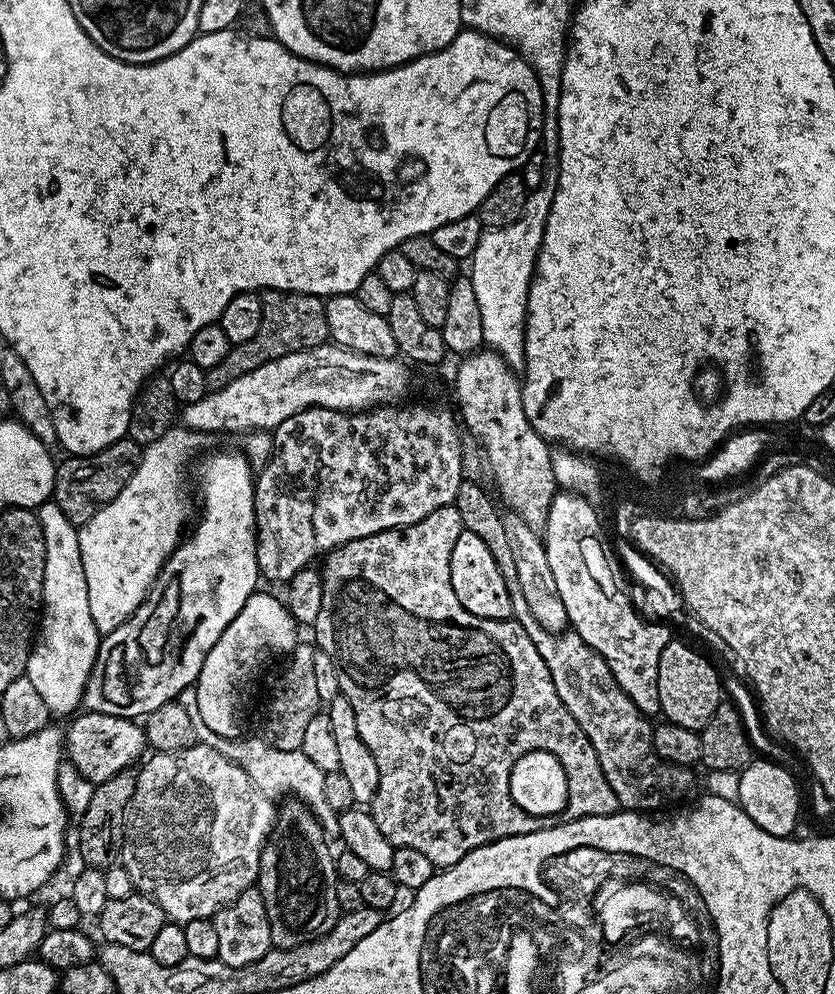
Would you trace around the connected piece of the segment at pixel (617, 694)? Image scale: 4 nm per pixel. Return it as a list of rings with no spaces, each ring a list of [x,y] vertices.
[[[471,478],[461,480],[454,501],[458,518],[462,518],[464,531],[478,534],[478,538],[486,542],[494,562],[498,562],[498,570],[502,570],[502,578],[510,594],[512,616],[524,627],[526,634],[530,634],[530,642],[538,646],[538,654],[542,654],[542,662],[546,662],[550,670],[558,698],[562,698],[566,710],[574,714],[574,722],[578,722],[586,738],[590,738],[590,746],[594,746],[594,754],[598,754],[602,774],[606,774],[606,782],[610,782],[610,790],[614,790],[621,809],[652,814],[655,808],[664,808],[682,799],[692,788],[693,769],[666,762],[657,754],[652,741],[653,721],[638,710],[638,706],[634,706],[618,686],[602,654],[582,642],[576,632],[547,632],[530,614],[530,606],[522,596],[522,586],[518,586],[518,570],[514,570],[514,554],[510,554],[510,541],[506,539],[504,516],[496,509],[497,501],[493,500],[487,490]]]

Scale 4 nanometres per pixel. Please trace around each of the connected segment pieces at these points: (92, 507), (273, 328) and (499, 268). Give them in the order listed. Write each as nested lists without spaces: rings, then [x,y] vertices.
[[[129,438],[114,442],[101,452],[95,452],[93,456],[73,456],[69,455],[68,460],[60,460],[56,466],[56,481],[52,495],[54,502],[70,518],[74,525],[82,525],[102,506],[106,506],[118,494],[122,494],[122,486],[130,482],[134,470],[140,461],[142,448]]]
[[[265,291],[260,296],[262,302],[262,326],[250,342],[242,342],[228,351],[226,358],[218,366],[207,369],[208,387],[215,390],[226,386],[243,372],[252,372],[268,360],[277,360],[291,352],[301,352],[307,348],[317,348],[329,339],[326,326],[324,300],[318,296],[301,292]]]
[[[525,210],[518,214],[518,222],[501,228],[485,228],[478,247],[470,261],[470,279],[474,295],[478,297],[478,311],[482,314],[482,334],[485,345],[513,370],[524,367],[524,327],[528,313],[528,291],[532,275],[536,272],[538,250],[542,246],[542,234],[546,230],[547,211]]]

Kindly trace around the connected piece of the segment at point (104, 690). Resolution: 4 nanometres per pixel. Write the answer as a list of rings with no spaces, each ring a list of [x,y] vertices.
[[[243,451],[212,452],[201,462],[200,504],[200,521],[197,522],[192,537],[190,537],[190,532],[190,535],[181,539],[173,552],[168,555],[168,559],[164,562],[164,569],[156,575],[155,582],[148,590],[147,598],[140,603],[138,610],[134,610],[134,614],[126,622],[122,622],[122,626],[118,626],[113,632],[107,633],[101,639],[100,649],[96,655],[96,664],[92,667],[92,673],[88,679],[82,701],[83,707],[87,711],[129,718],[143,718],[149,716],[154,710],[158,710],[158,706],[173,703],[180,693],[195,685],[198,674],[202,670],[202,662],[206,662],[206,654],[210,654],[210,650],[214,646],[214,642],[218,642],[222,630],[226,630],[226,626],[230,626],[230,622],[234,622],[234,618],[242,610],[242,606],[246,606],[246,602],[251,598],[252,593],[257,591],[258,584],[256,584],[256,580],[261,579],[261,574],[256,561],[256,481],[253,465]]]

